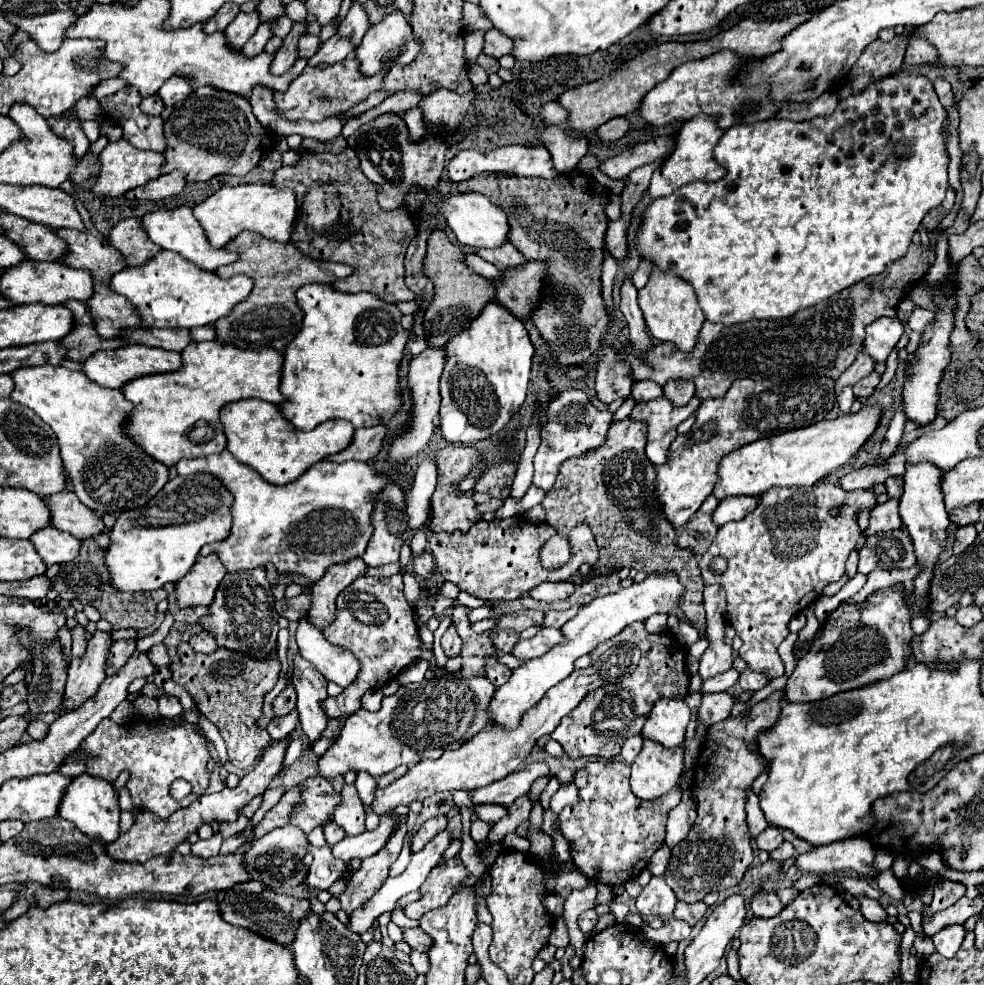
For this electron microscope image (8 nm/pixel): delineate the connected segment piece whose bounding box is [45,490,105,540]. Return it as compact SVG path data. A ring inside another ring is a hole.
M63 490L55 496L49 496L45 498L45 504L53 514L53 526L73 534L79 540L87 540L105 530L101 516L83 506L73 490Z

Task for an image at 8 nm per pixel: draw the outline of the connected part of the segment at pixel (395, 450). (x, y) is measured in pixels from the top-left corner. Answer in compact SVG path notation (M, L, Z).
M427 348L411 360L411 364L409 364L409 386L411 386L411 396L413 396L413 422L411 422L409 432L403 434L401 438L397 438L391 444L391 462L395 458L399 458L403 462L403 458L411 458L417 452L427 448L427 444L433 436L437 414L439 414L439 404L441 404L439 378L441 378L445 360L447 360L447 350L445 348Z

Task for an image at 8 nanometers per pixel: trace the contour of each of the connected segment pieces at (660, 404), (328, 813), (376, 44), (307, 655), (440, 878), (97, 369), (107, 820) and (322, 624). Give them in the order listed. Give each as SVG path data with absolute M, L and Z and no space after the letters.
M665 396L651 400L651 402L639 402L631 418L635 420L645 420L649 426L649 436L647 436L647 458L653 464L663 464L667 460L667 452L671 442L677 436L677 426L687 420L691 414L697 412L701 404L699 396L693 396L689 404L677 408L673 406Z
M321 776L307 778L303 786L303 804L295 808L289 822L309 834L313 828L323 826L333 816L341 802L341 794L337 794L329 780Z
M395 10L389 16L385 16L381 22L371 24L367 34L363 36L363 42L357 46L355 54L357 54L357 60L361 62L361 72L371 76L379 70L389 70L395 64L411 64L419 54L419 48L421 48L421 42L415 38L413 28L407 22L405 14Z
M307 618L299 620L295 638L299 644L301 656L311 664L315 664L315 668L329 682L335 682L341 688L347 688L349 684L353 684L361 666L359 666L359 660L349 650L329 644L319 630L307 624Z
M449 860L443 866L433 868L431 876L421 886L423 898L417 900L417 902L413 902L413 904L407 904L403 908L403 912L409 918L419 920L419 916L423 916L425 912L429 912L433 908L439 908L439 906L445 906L449 902L449 898L453 896L453 888L465 876L467 876L467 870L465 870L465 866L459 860Z
M129 344L123 346L119 350L103 350L97 352L95 356L91 356L91 360L87 360L83 364L83 372L97 382L99 386L105 388L123 388L127 382L141 378L141 376L149 376L149 374L167 374L167 372L175 372L179 370L183 364L181 354L179 352L167 352L163 348L151 348L145 344Z
M81 774L73 778L71 788L67 788L67 796L63 796L63 806L59 806L59 816L71 820L87 838L99 840L101 844L111 844L119 838L119 802L115 786L99 776Z
M351 560L347 564L331 568L331 572L327 572L327 576L323 576L323 580L319 580L319 584L315 584L311 588L313 604L311 604L311 612L309 612L309 622L315 628L325 630L335 620L337 596L349 584L353 584L359 576L363 576L365 568L367 566L363 564L363 560Z

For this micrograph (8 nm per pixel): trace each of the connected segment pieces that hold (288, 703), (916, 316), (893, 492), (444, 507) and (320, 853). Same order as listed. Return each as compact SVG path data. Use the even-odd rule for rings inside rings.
M287 684L287 688L273 700L273 712L275 712L275 718L287 716L287 714L295 708L295 702L297 702L295 688L293 688L293 684Z
M915 308L913 312L911 312L911 316L909 316L909 320L907 320L907 324L909 324L909 328L911 330L915 330L915 332L923 332L925 330L925 326L933 320L933 312L931 310L923 310L923 308Z
M891 476L891 478L887 478L885 488L887 488L887 496L901 496L901 492L903 492L903 480L899 476L895 476L895 478Z
M445 446L437 452L435 456L435 464L437 464L437 488L431 496L431 524L429 524L429 530L431 532L467 532L475 522L481 520L481 512L477 510L477 502L463 494L459 490L459 484L461 480L471 472L471 466L479 464L481 462L481 452L471 448L471 446Z
M309 846L309 852L313 854L313 866L311 866L309 876L307 876L307 884L311 888L327 890L335 882L349 878L349 872L347 872L349 864L343 864L343 860L335 858L331 854L329 846L325 846L325 848Z

